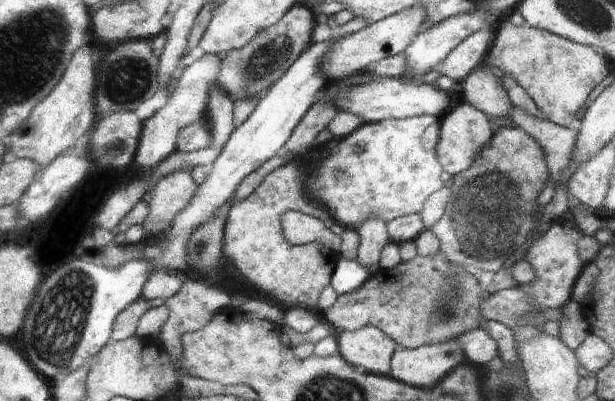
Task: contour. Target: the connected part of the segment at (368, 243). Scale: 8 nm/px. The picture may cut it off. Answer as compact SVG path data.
M375 215L361 223L356 231L360 234L360 248L356 259L366 266L366 269L373 264L379 265L379 252L391 241L384 220Z

